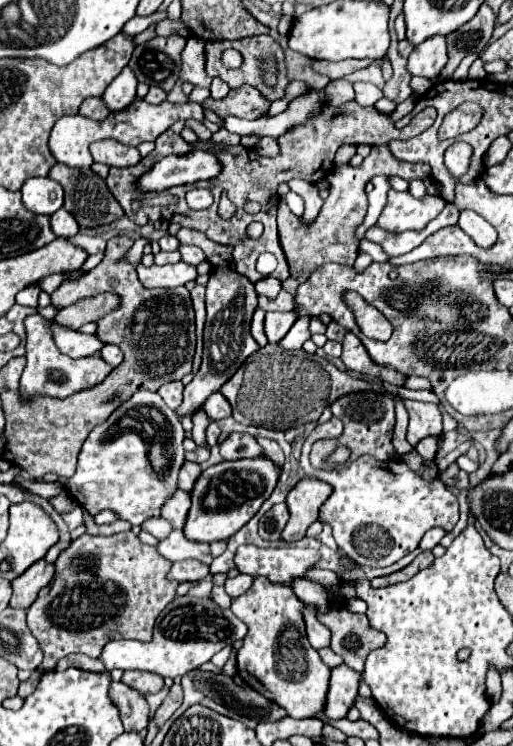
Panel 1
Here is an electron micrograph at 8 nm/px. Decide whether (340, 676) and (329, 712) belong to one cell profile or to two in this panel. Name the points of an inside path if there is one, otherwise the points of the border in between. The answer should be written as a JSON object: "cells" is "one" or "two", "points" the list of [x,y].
{"cells":"one","points":[[341,695]]}

